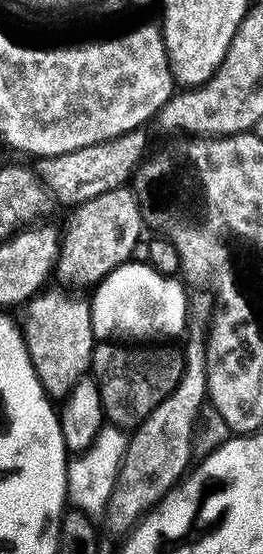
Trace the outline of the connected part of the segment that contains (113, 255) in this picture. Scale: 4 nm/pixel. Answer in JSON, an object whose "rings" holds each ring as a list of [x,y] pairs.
{"rings":[[[131,189],[108,191],[89,202],[82,203],[71,211],[68,227],[63,227],[60,244],[60,261],[55,273],[68,286],[95,288],[118,268],[133,261],[136,245],[140,242],[140,230],[145,229],[140,217],[140,206]]]}

